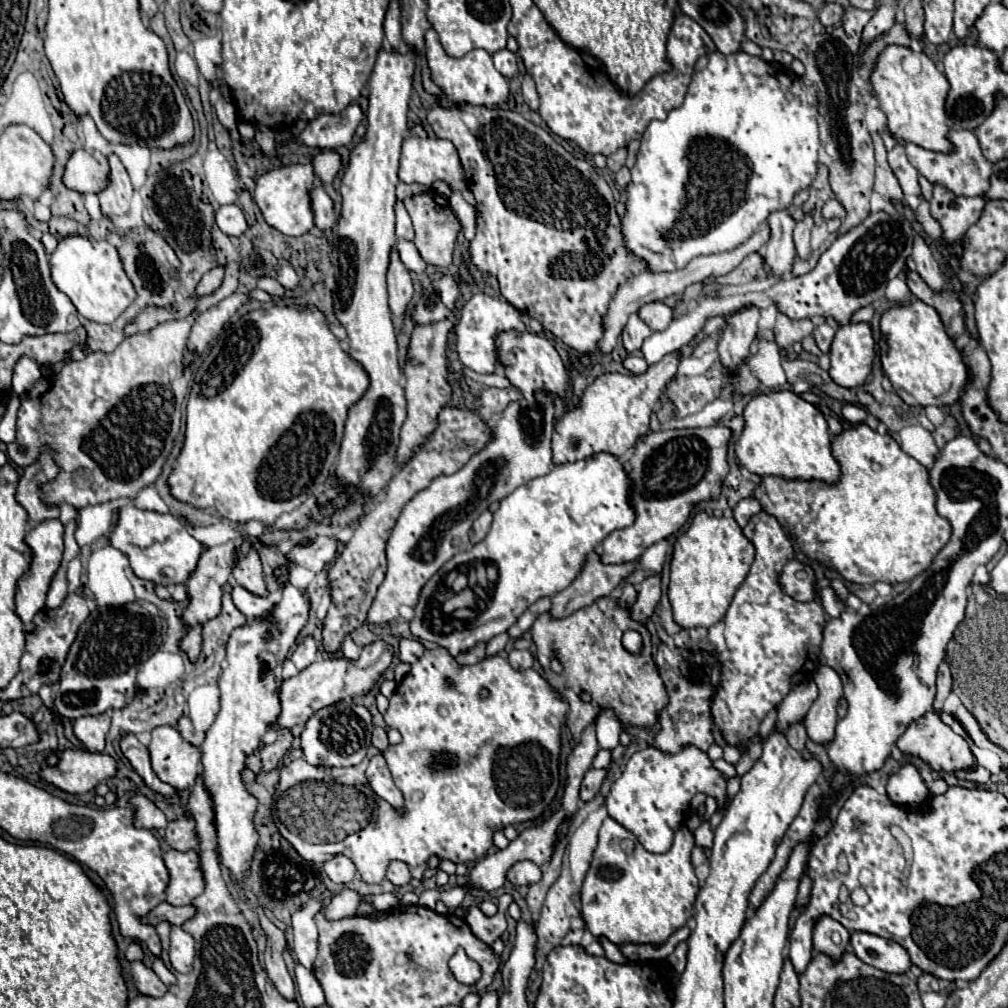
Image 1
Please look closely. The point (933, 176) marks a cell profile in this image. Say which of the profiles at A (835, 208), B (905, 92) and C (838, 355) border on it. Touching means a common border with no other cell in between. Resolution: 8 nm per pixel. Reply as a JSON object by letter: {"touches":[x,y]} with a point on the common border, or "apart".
{"A":"apart","B":{"touches":[933,150]},"C":"apart"}

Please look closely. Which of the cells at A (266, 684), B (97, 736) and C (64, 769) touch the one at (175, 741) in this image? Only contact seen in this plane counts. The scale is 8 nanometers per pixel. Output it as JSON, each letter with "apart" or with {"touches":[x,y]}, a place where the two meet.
{"A":{"touches":[200,759]},"B":"apart","C":"apart"}

